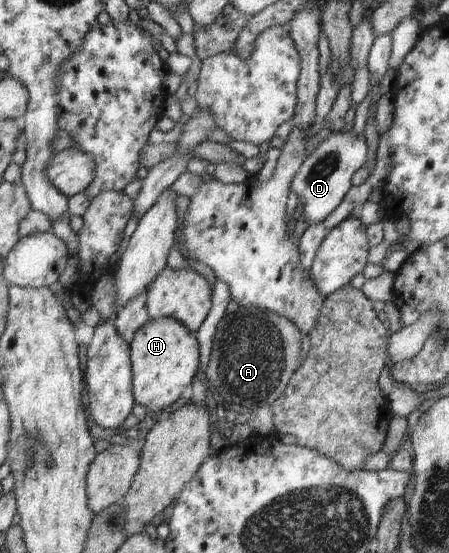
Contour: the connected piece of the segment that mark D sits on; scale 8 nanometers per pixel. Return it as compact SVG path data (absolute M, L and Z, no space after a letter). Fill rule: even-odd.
M350 127L338 133L333 132L329 138L321 142L321 146L307 156L299 172L291 182L291 192L297 195L303 206L301 217L311 226L323 222L347 196L351 190L351 178L367 163L368 146L363 135L355 136Z

